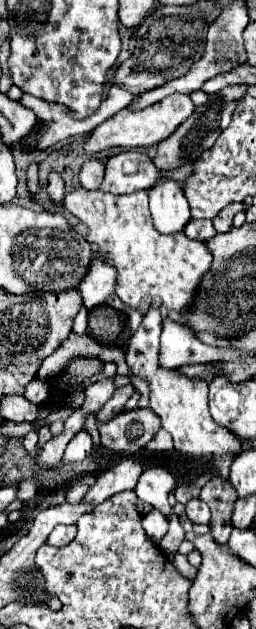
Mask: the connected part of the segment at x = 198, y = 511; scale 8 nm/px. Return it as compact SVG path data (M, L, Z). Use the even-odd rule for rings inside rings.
M199 497L191 499L187 503L187 509L185 509L187 517L193 521L193 523L209 523L211 519L211 511L209 511L209 505L203 503Z

